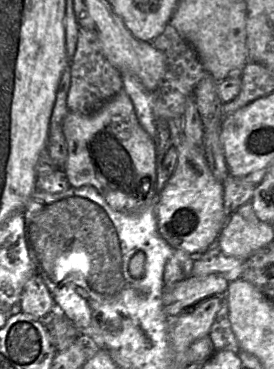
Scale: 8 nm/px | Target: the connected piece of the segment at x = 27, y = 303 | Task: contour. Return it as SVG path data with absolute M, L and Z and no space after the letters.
M37 274L25 284L18 304L21 313L27 313L37 318L43 318L57 309L52 294Z

